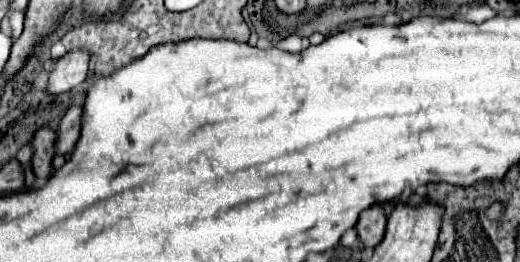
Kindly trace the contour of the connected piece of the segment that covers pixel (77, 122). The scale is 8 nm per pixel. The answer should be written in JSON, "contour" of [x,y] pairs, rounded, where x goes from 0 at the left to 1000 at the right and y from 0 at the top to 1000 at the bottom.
{"contour":[[[137,408],[117,469],[113,469],[113,500],[110,500],[110,584],[106,592],[129,592],[140,576],[148,531],[152,531],[152,500],[156,500],[156,408]]]}

